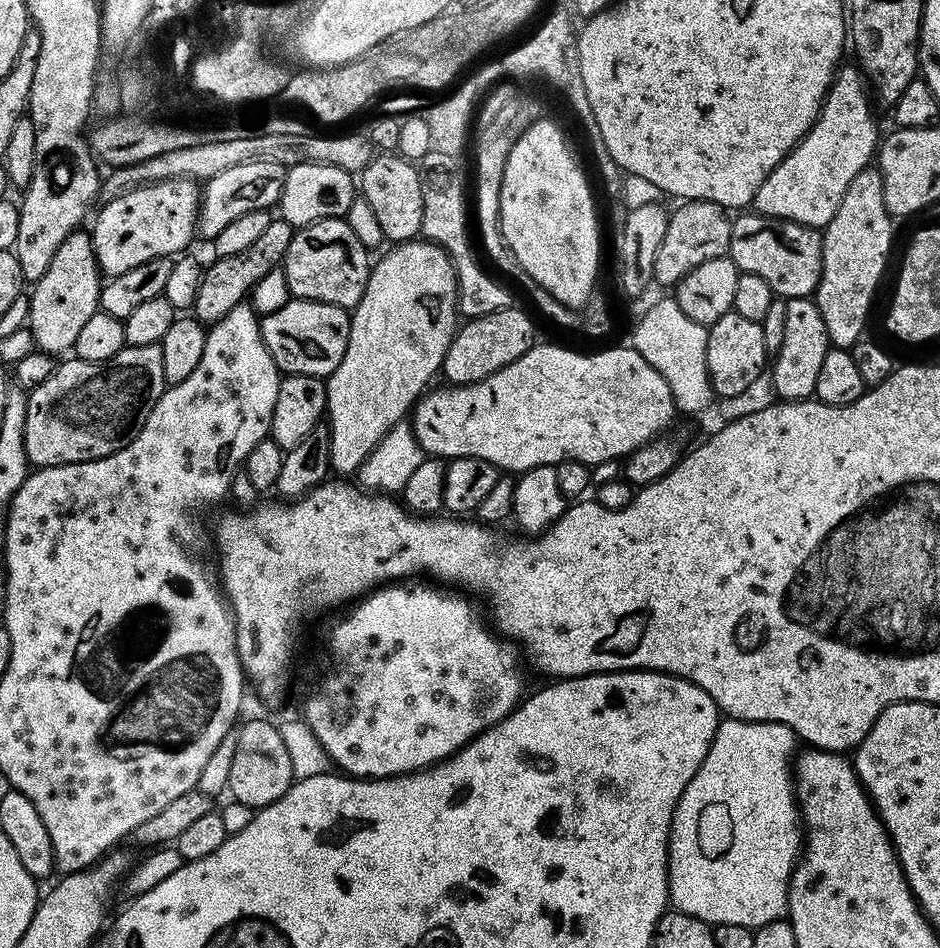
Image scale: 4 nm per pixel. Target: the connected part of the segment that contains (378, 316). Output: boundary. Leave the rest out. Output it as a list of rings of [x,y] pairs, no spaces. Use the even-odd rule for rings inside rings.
[[[404,242],[393,248],[396,249],[393,252],[386,253],[377,264],[375,261],[369,274],[369,280],[366,282],[366,290],[362,295],[362,300],[350,312],[352,325],[350,326],[350,338],[346,346],[346,354],[342,358],[342,362],[338,362],[338,370],[334,370],[326,378],[328,385],[326,427],[329,431],[329,462],[331,471],[333,473],[341,472],[344,475],[341,477],[344,478],[351,477],[348,476],[351,472],[352,475],[359,473],[362,462],[366,462],[366,458],[374,450],[374,446],[378,446],[378,442],[382,442],[386,433],[396,424],[401,423],[413,411],[414,405],[421,396],[425,395],[426,389],[433,383],[431,380],[438,376],[438,373],[443,369],[446,350],[458,331],[458,319],[456,320],[456,316],[458,317],[458,281],[456,270],[452,267],[452,260],[448,257],[447,252],[437,244],[427,242]]]

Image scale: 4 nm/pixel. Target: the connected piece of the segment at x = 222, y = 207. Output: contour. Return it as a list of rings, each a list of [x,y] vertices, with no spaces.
[[[246,162],[242,166],[233,166],[231,170],[222,170],[222,174],[210,178],[203,185],[200,198],[199,235],[204,235],[205,241],[210,242],[224,227],[230,226],[234,218],[279,205],[285,171],[278,162]]]

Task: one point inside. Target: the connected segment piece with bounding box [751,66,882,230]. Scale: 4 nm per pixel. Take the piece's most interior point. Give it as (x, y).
(807, 186)

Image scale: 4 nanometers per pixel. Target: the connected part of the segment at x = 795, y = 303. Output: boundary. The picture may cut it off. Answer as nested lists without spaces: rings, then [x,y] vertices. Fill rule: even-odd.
[[[806,296],[789,299],[786,303],[786,338],[782,338],[782,346],[774,353],[776,373],[772,376],[772,388],[781,401],[815,397],[818,373],[829,347],[826,322],[822,322],[815,299]]]

